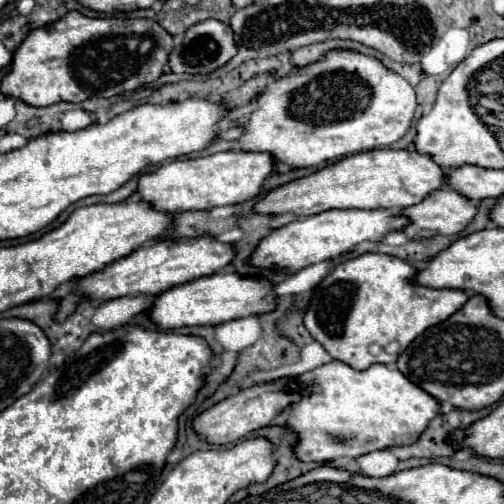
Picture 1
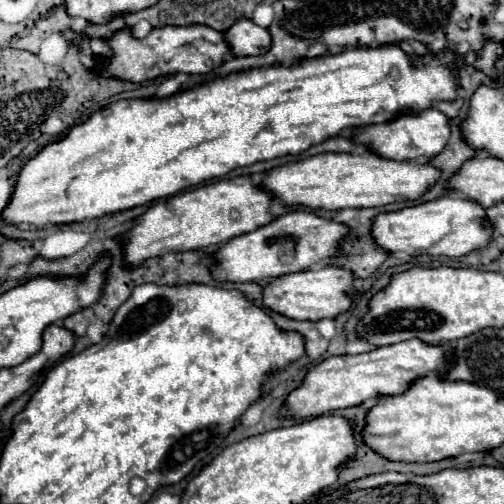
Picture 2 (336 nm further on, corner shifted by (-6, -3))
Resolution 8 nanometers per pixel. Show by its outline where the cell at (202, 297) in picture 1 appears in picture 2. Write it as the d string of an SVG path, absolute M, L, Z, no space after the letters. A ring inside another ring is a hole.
M336 266L310 268L302 272L292 272L284 276L276 276L262 288L262 304L266 310L282 314L292 320L322 320L334 318L340 312L350 308L350 284L354 282L354 274Z

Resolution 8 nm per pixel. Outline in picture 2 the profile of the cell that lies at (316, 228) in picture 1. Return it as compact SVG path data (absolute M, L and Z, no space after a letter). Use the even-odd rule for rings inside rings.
M446 194L430 202L408 206L396 212L380 212L372 222L372 238L386 252L406 252L410 256L464 256L484 248L492 238L492 226L480 204L456 194Z

